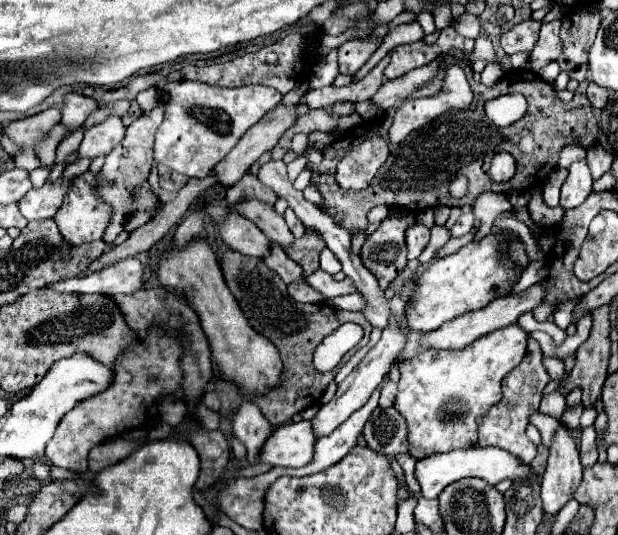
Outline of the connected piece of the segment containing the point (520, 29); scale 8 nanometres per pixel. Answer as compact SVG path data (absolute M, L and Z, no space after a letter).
M528 18L520 24L516 24L512 30L504 32L500 36L500 44L504 48L504 52L514 54L514 52L532 52L536 40L538 40L538 32L540 32L540 22Z

